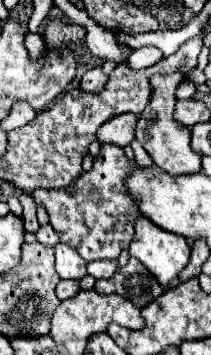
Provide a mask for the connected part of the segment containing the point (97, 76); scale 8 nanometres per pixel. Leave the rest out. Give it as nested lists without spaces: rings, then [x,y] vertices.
[[[96,66],[96,68],[88,70],[88,72],[82,76],[82,80],[80,80],[80,88],[86,90],[86,92],[94,92],[94,94],[98,94],[98,92],[104,90],[106,82],[108,82],[108,76],[102,72],[102,68]]]

